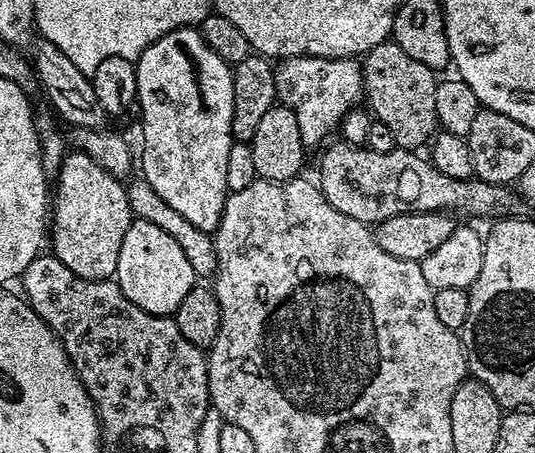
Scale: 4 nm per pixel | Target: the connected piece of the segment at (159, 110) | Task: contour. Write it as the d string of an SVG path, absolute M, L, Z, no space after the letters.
M181 26L178 30L173 30L164 36L160 36L160 40L148 44L148 48L144 48L142 55L136 59L136 88L138 89L136 110L137 113L142 113L142 154L140 150L141 177L145 178L148 184L152 184L152 188L156 188L156 193L160 195L174 211L180 212L180 216L184 216L184 220L188 220L188 224L196 224L196 228L207 232L217 230L222 219L226 195L228 193L226 181L224 180L224 175L228 173L228 152L234 147L235 143L234 133L232 132L234 72L231 63L224 61L220 56L216 56L216 52L212 52L212 48L204 40L201 29L193 26Z

